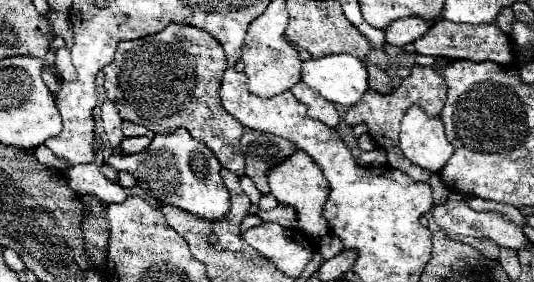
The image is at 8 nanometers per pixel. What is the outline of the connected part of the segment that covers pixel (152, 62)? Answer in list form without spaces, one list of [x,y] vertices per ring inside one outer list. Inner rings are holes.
[[[170,24],[158,34],[132,42],[120,42],[112,64],[104,68],[104,88],[108,100],[118,106],[122,120],[144,124],[154,134],[168,134],[176,128],[186,128],[194,140],[200,140],[214,152],[214,156],[226,170],[234,172],[236,176],[244,176],[244,152],[240,152],[238,142],[244,126],[236,118],[232,118],[220,102],[220,80],[226,68],[228,60],[224,56],[224,48],[214,36],[208,36],[208,32],[196,26]]]

